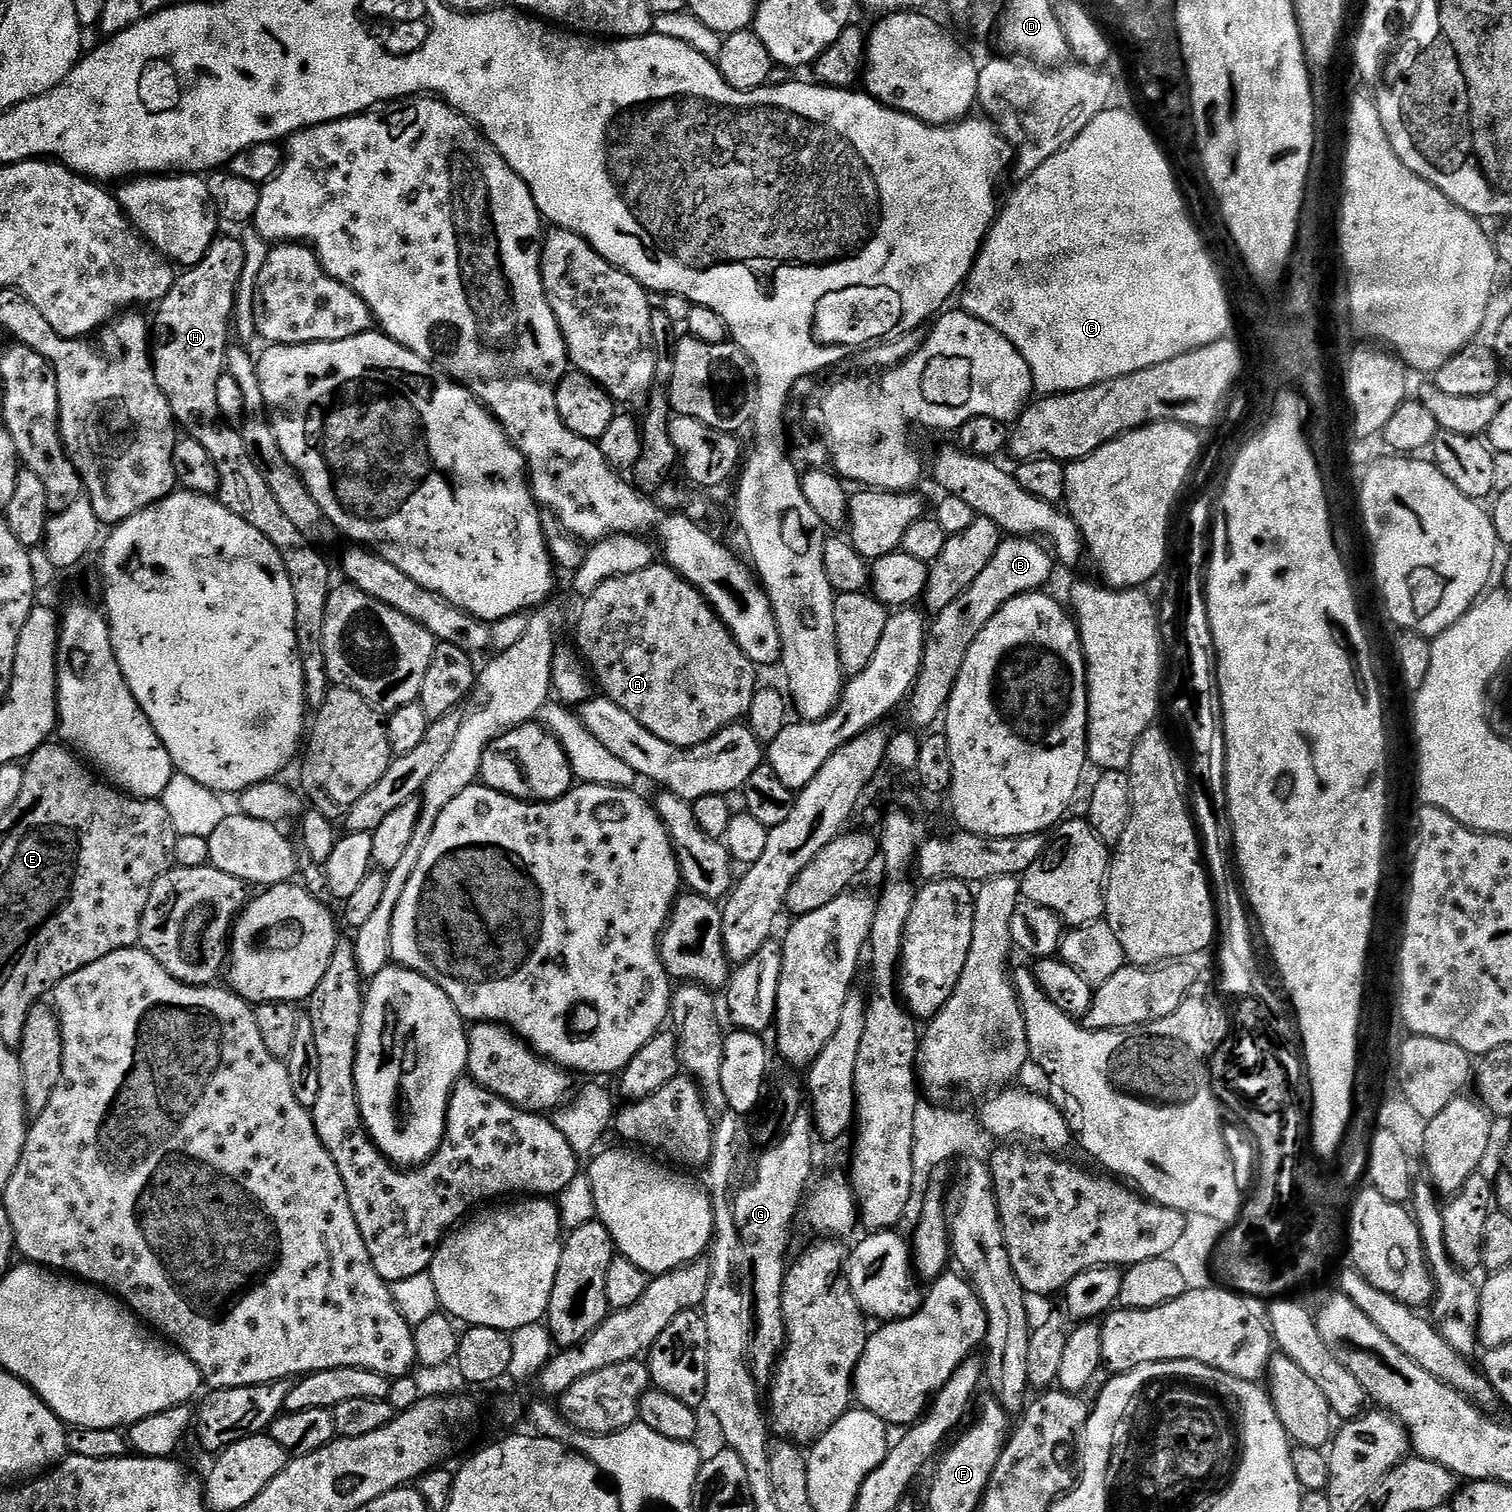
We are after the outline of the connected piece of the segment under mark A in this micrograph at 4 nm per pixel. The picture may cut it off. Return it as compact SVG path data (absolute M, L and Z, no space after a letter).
M657 562L646 570L638 570L638 574L610 578L606 582L602 582L602 586L598 586L598 590L583 597L582 604L584 604L584 609L581 610L580 621L576 624L575 647L585 665L590 669L599 691L614 702L618 702L618 706L622 706L622 710L627 710L633 718L638 718L638 722L642 722L642 726L646 726L646 730L650 730L650 734L658 734L658 738L662 738L662 742L670 742L670 746L693 748L714 738L723 728L729 728L730 725L743 721L747 717L758 691L757 665L752 664L750 658L738 646L738 642L734 640L726 625L720 621L720 617L716 615L712 605L708 603L708 599L689 580L681 578L667 564Z

